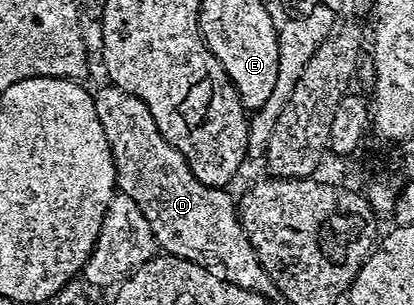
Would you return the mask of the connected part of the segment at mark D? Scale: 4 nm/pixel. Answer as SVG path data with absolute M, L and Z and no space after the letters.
M107 87L95 91L93 98L97 109L98 120L101 121L106 139L109 141L111 153L115 158L116 186L135 202L138 208L144 208L144 215L160 234L156 236L156 244L167 251L172 258L185 259L210 270L223 270L227 283L235 279L259 279L267 270L256 257L252 243L239 220L238 206L234 196L231 197L224 188L207 187L197 181L188 161L171 143L165 141L164 135L157 128L152 113L140 98L129 94L120 87Z

